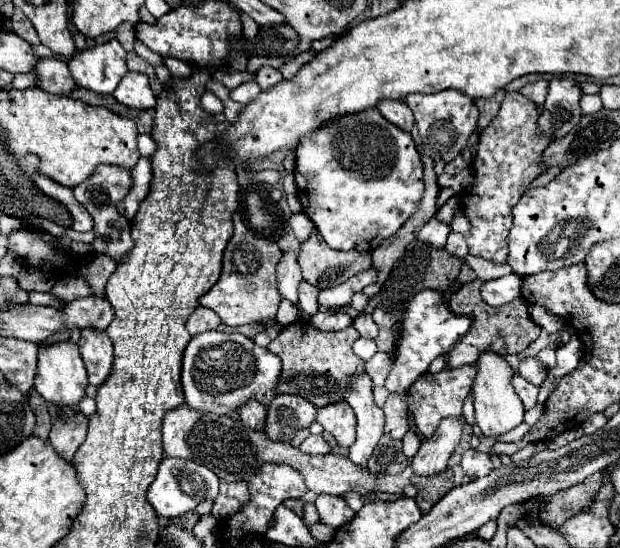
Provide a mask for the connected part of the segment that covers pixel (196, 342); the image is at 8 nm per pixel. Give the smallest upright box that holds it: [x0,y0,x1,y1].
[181,332,281,416]

